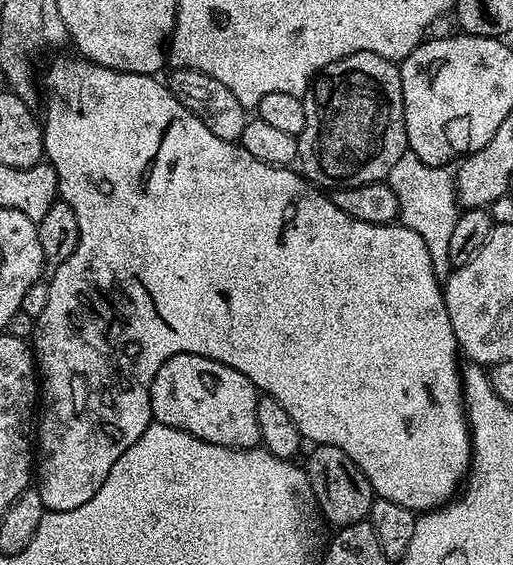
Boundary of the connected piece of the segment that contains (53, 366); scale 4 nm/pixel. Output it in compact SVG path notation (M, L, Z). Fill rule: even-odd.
M71 56L56 57L51 62L50 69L43 76L41 73L40 76L40 84L44 89L44 104L46 100L46 109L40 112L42 151L45 159L56 170L60 199L68 206L72 206L72 214L76 214L76 226L80 226L80 238L76 250L72 250L70 257L53 269L54 277L49 277L48 302L44 306L44 314L36 317L32 337L32 351L37 367L40 369L41 380L40 415L36 420L36 487L47 512L76 510L76 506L84 506L84 502L88 502L88 498L92 498L92 494L96 494L96 490L100 490L104 478L108 478L108 470L112 470L112 466L116 466L116 458L120 458L120 454L124 454L124 450L128 450L128 446L132 446L132 442L136 442L136 438L140 438L140 434L144 434L144 430L152 422L150 387L156 378L156 370L160 370L160 366L164 366L164 362L168 358L181 352L191 352L197 356L211 356L216 362L224 362L224 366L232 366L236 370L240 370L240 374L244 374L244 378L251 380L261 395L276 398L276 402L280 402L280 406L284 406L284 410L288 410L292 422L296 422L300 434L311 445L340 446L340 450L344 450L344 454L348 454L348 458L352 458L352 462L356 462L356 466L360 466L360 470L374 488L375 497L388 502L400 502L400 506L404 506L416 514L425 514L433 509L443 507L447 502L453 500L470 471L472 459L470 424L466 420L466 402L462 395L462 373L460 363L458 364L458 360L460 361L458 339L452 330L452 322L448 318L443 285L440 283L440 277L434 273L432 258L428 258L428 246L424 246L424 238L420 238L420 234L416 234L416 230L408 230L400 222L392 224L360 222L360 218L352 218L348 214L344 214L344 210L340 210L340 206L336 206L333 199L318 185L311 184L301 171L290 166L265 164L252 158L252 154L248 154L248 150L244 150L241 143L216 138L216 134L212 134L212 130L208 130L208 126L204 126L204 122L200 122L200 118L196 118L196 114L192 114L180 102L176 102L169 87L163 81L161 84L158 78L144 74L117 72L111 68L93 64L91 60Z

